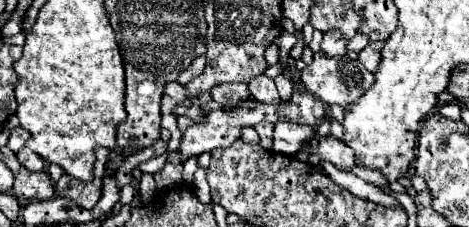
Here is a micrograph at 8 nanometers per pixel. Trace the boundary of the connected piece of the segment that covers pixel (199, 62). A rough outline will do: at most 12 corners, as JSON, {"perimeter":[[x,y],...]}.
{"perimeter":[[206,58],[194,62],[178,76],[180,84],[188,84],[200,72],[204,72]]}

